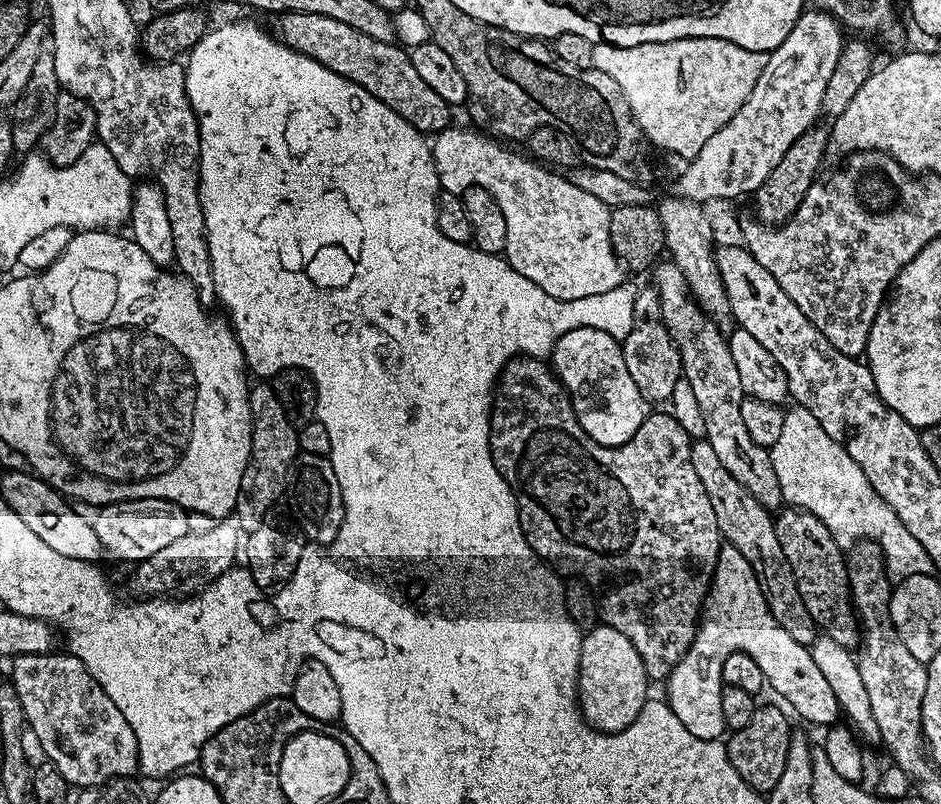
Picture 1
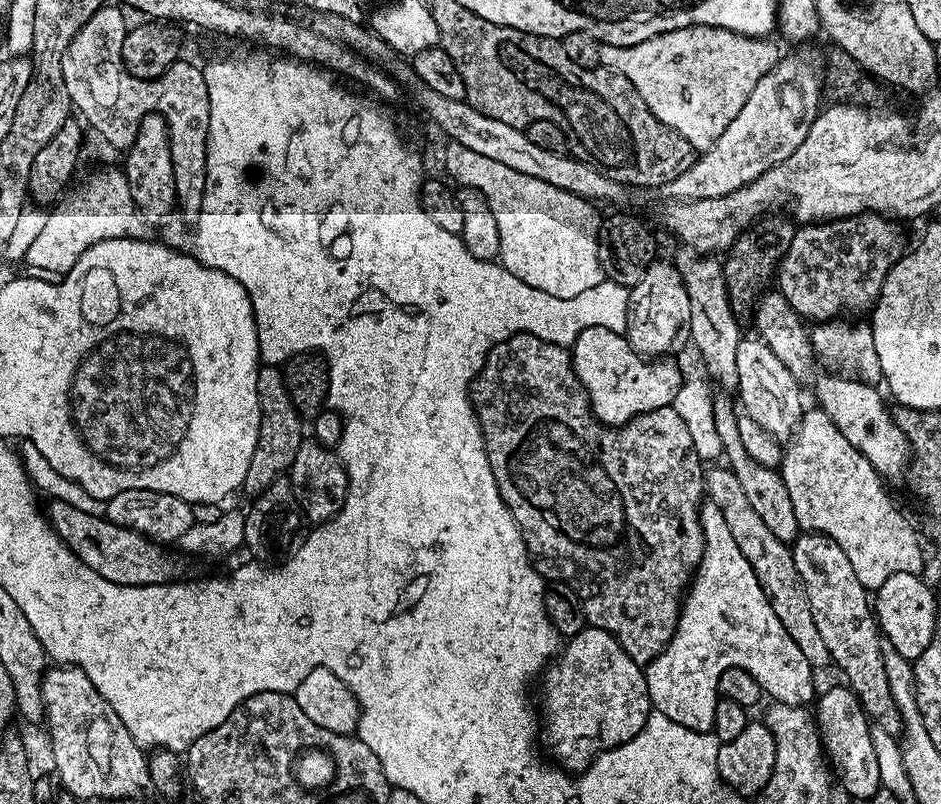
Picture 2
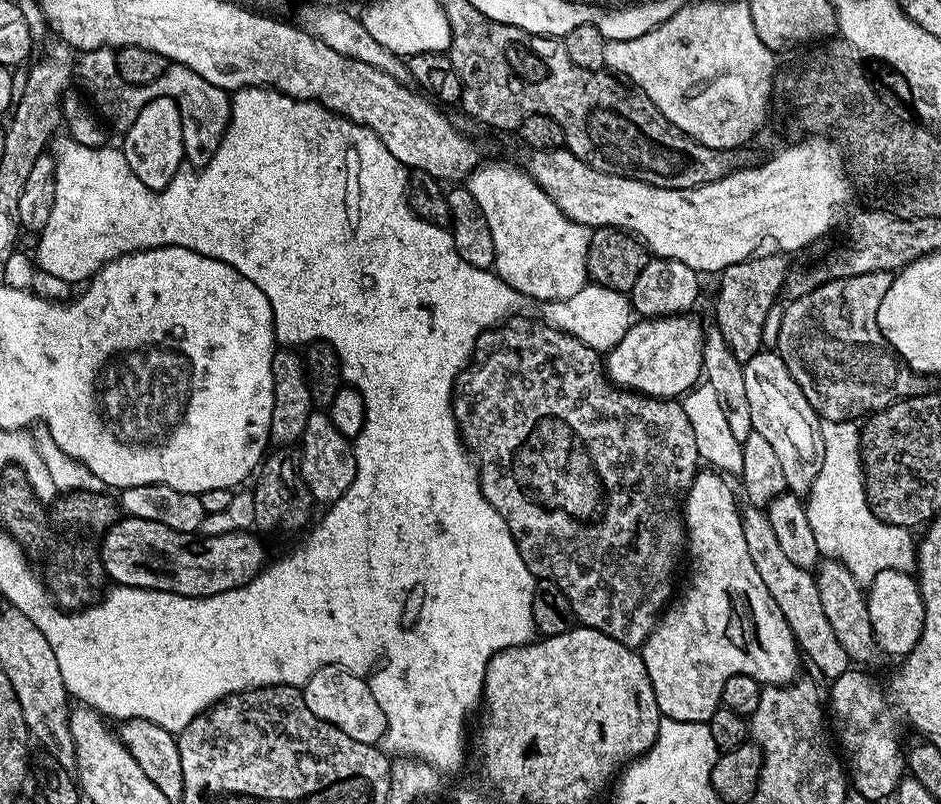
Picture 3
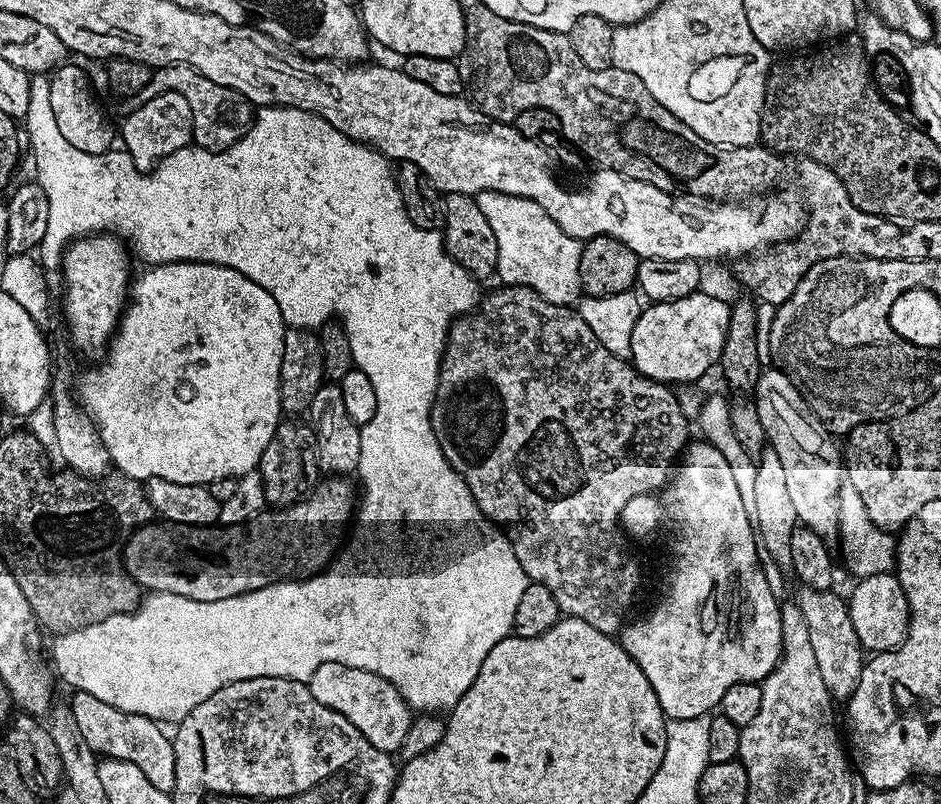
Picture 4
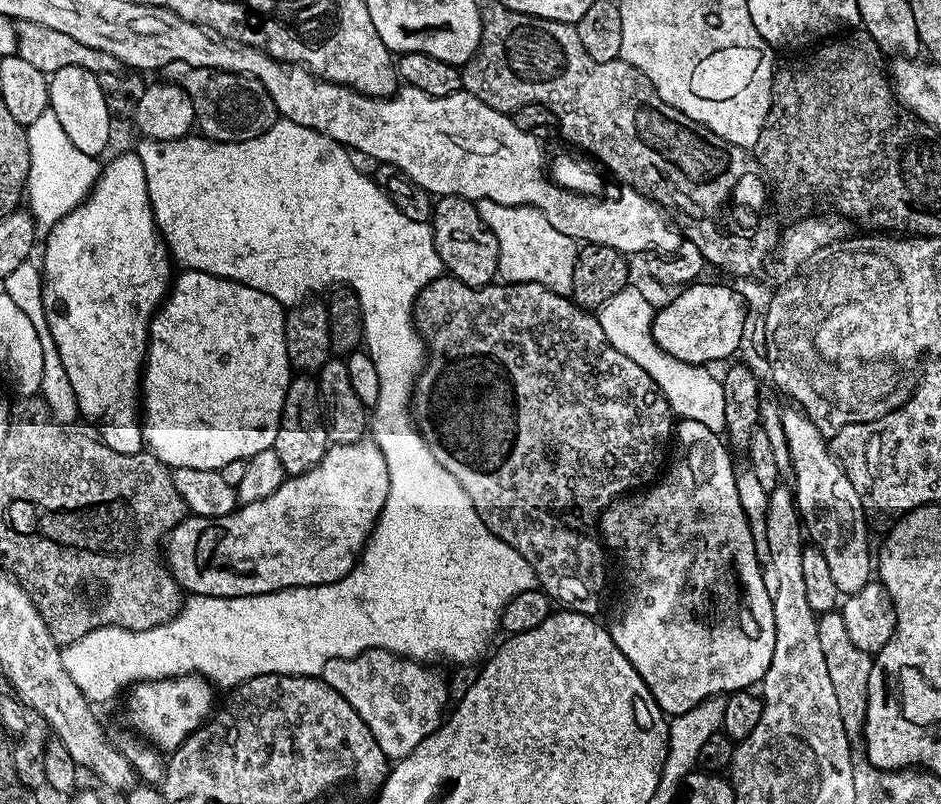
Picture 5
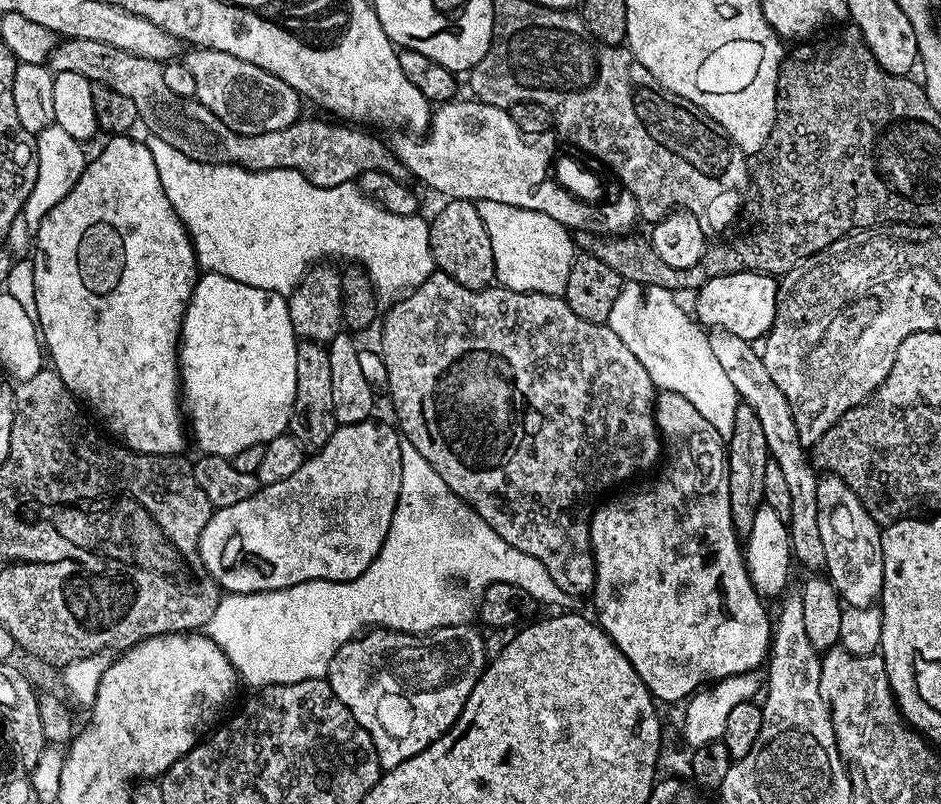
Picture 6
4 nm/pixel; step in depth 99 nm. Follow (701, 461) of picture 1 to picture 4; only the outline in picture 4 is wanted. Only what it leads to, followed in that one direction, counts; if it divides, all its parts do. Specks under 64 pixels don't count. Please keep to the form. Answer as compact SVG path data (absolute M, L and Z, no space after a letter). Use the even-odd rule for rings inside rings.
M801 587L800 597L795 597L802 610L802 618L806 618L806 627L810 630L810 643L818 662L818 670L822 673L822 682L826 682L826 690L833 701L844 702L858 686L858 678L866 663L865 649L860 647L858 634L854 634L854 622L850 622L850 610L847 599L839 596L836 590L817 590Z

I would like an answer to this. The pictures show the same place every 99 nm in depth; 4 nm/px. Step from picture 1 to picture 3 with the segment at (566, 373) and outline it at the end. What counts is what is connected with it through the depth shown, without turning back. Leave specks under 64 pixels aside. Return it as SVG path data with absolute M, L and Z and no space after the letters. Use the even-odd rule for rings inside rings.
M681 314L678 316L658 316L655 318L640 318L633 322L625 331L622 342L614 346L606 354L606 375L615 387L630 392L638 392L641 396L655 396L657 400L671 400L673 398L683 397L683 392L691 393L696 388L698 381L701 379L704 370L704 359L702 358L702 346L704 345L705 329L700 328L700 324L695 320L695 315Z

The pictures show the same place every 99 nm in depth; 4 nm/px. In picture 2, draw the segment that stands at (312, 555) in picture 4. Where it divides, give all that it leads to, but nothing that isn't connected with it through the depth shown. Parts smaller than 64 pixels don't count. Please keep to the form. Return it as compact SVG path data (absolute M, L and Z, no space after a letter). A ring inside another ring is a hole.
M53 499L48 505L46 519L57 536L90 570L102 574L102 578L119 584L170 584L179 577L176 576L180 572L177 553L168 552L172 550L165 545L140 532L120 528L104 516L83 513L68 501Z

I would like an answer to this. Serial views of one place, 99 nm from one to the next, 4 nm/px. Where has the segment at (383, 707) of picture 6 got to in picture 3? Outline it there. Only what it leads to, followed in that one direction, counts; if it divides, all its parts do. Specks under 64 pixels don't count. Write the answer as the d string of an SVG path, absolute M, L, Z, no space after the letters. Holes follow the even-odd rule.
M331 664L318 669L302 685L302 691L306 706L310 706L310 714L322 718L322 722L330 722L330 726L338 726L338 730L350 734L354 742L379 745L383 741L384 731L388 729L386 714L382 714L382 706L378 706L374 694L370 694L370 686L366 686L362 678Z

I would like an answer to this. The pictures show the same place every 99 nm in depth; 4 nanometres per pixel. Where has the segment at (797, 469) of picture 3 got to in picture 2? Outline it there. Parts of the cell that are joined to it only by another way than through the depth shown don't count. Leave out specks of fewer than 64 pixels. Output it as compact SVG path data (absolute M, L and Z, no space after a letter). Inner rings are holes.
M741 339L738 346L738 404L750 418L754 418L754 422L758 422L758 426L779 433L780 416L803 416L806 404L800 401L800 388L794 374L782 366L778 354L774 354L774 350L770 350L770 346L766 346L763 340Z

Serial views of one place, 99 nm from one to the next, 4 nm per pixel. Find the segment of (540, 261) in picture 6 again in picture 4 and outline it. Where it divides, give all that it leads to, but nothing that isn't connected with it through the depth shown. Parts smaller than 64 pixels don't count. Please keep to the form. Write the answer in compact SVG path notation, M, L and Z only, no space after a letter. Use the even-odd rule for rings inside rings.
M480 192L476 195L478 210L486 214L486 222L490 222L490 227L494 230L494 238L498 238L498 266L496 267L496 276L499 277L505 285L521 284L524 288L534 290L546 302L572 306L581 299L580 277L576 271L580 265L581 241L570 238L538 202L530 202L530 198L518 198L510 194L501 192Z

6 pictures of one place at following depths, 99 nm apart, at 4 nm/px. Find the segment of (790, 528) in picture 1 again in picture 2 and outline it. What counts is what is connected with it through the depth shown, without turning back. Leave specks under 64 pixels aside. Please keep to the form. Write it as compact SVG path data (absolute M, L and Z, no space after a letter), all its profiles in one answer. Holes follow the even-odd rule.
M805 531L791 545L795 569L806 588L818 634L829 650L833 665L842 667L849 688L860 699L860 707L873 723L886 734L899 737L904 730L901 714L890 693L889 678L882 647L882 634L876 621L872 600L862 586L850 558L832 538L823 532Z

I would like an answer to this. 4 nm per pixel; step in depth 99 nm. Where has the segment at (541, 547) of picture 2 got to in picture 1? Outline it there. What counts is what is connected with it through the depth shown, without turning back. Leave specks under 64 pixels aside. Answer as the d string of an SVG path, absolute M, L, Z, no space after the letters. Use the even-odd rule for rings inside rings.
M517 356L515 360L509 360L507 366L502 369L497 379L492 397L492 429L490 430L490 446L492 457L510 490L516 499L520 525L524 536L528 539L536 555L557 573L568 578L585 580L591 586L596 595L596 606L600 609L600 620L610 625L614 630L622 630L630 642L634 642L634 650L638 650L638 658L642 658L642 666L646 670L649 681L667 681L668 675L678 666L682 660L682 654L690 650L690 642L694 642L696 626L700 622L700 613L704 610L704 600L700 597L700 562L704 568L704 574L709 572L711 576L716 569L718 554L722 537L718 518L714 518L714 506L710 506L710 498L694 470L694 462L690 462L693 437L672 416L660 412L650 414L638 426L634 438L630 438L622 446L611 448L602 446L582 430L582 426L576 421L576 415L572 409L572 400L564 390L564 385L552 371L551 367L543 359L534 356Z

